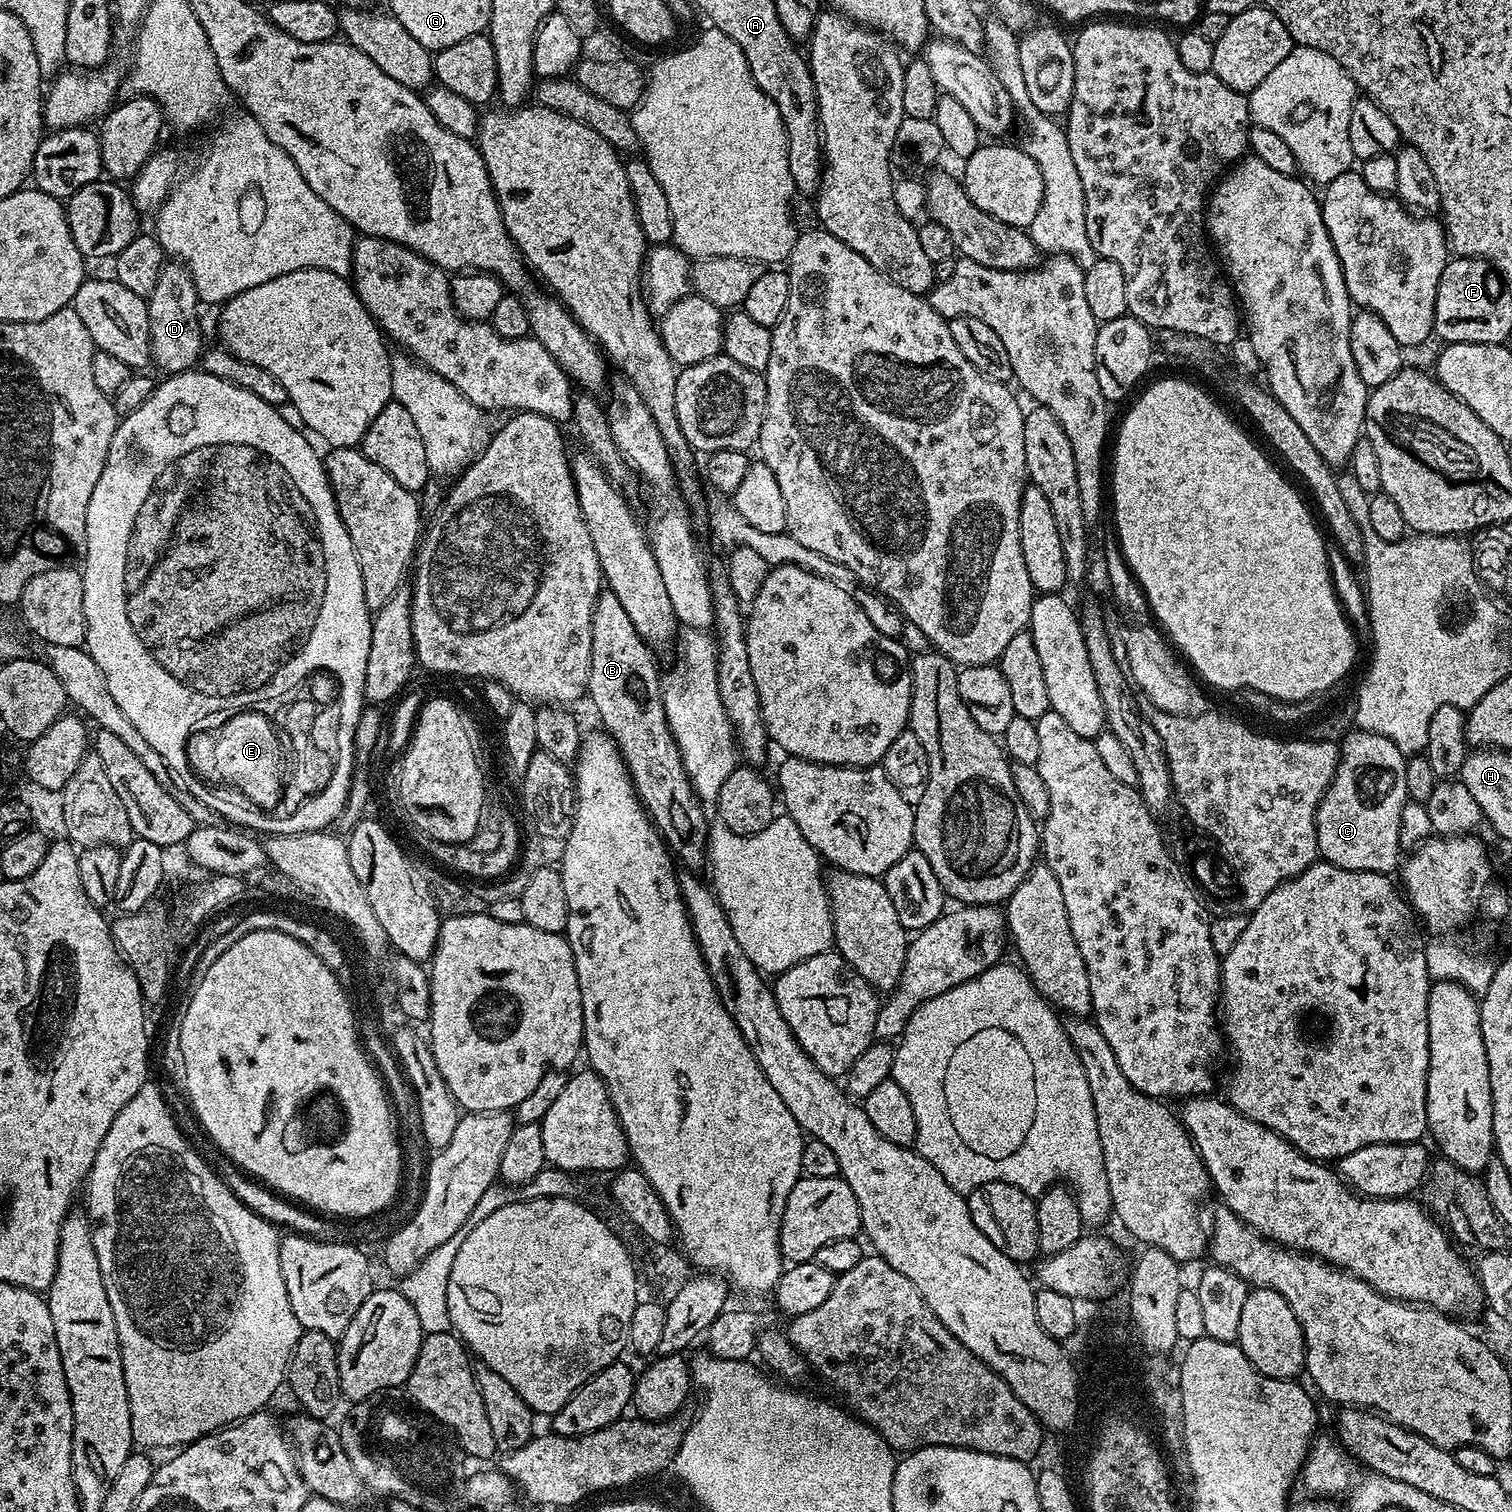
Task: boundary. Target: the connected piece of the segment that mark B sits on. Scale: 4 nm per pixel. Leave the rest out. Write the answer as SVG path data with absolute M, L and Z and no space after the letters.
M601 591L592 615L592 653L586 689L587 699L592 699L592 704L596 707L601 722L604 723L601 724L603 731L612 737L620 757L628 765L628 773L633 786L636 787L636 795L640 797L645 812L656 825L656 831L660 833L668 852L688 867L685 869L700 870L696 868L703 869L706 864L710 820L704 817L705 805L692 789L676 739L668 725L664 709L662 674L656 670L656 660L652 655L654 655L653 649L645 644L638 630L634 630L634 622L630 622L626 610L622 610L622 602L618 602L618 598L614 598L612 592Z

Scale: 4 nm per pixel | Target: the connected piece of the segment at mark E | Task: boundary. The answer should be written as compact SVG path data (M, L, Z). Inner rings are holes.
M240 710L229 715L220 728L220 737L212 748L212 764L225 780L247 803L265 810L275 809L280 800L280 740L272 724L260 710Z

